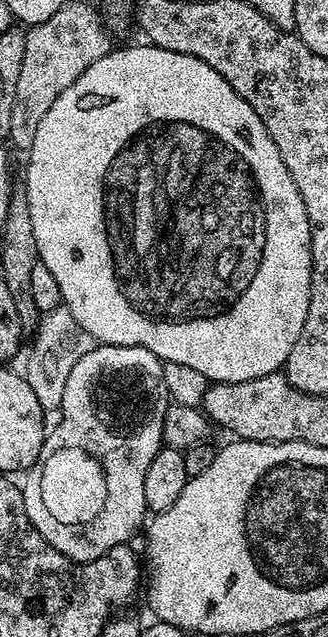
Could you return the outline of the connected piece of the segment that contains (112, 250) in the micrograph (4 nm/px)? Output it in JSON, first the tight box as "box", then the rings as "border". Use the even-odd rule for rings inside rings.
{"box":[26,45,312,383],"border":[[[153,45],[146,47],[122,47],[112,49],[100,61],[88,65],[56,101],[52,101],[52,109],[44,113],[44,121],[36,128],[36,137],[32,137],[32,145],[28,152],[30,160],[26,163],[26,204],[32,217],[32,230],[36,233],[36,249],[38,261],[48,265],[48,273],[56,277],[56,285],[60,285],[62,302],[71,310],[72,317],[76,319],[92,335],[99,344],[108,347],[143,347],[148,349],[158,359],[165,362],[176,362],[188,365],[202,373],[206,380],[215,383],[239,383],[240,381],[252,381],[256,377],[275,374],[285,364],[288,353],[292,353],[292,345],[296,345],[296,337],[300,337],[300,329],[304,329],[304,317],[308,317],[308,301],[310,300],[310,286],[312,285],[312,253],[310,252],[310,222],[308,213],[304,209],[304,201],[300,197],[300,189],[296,189],[296,181],[292,181],[292,173],[288,173],[288,165],[284,165],[284,157],[280,157],[280,149],[276,149],[276,141],[268,137],[268,129],[264,129],[264,121],[256,117],[256,109],[212,69],[204,61],[200,61],[191,55],[184,53],[172,53],[168,49],[160,49]]]}

